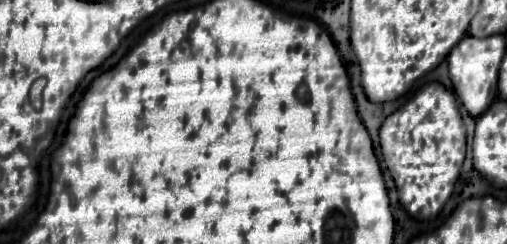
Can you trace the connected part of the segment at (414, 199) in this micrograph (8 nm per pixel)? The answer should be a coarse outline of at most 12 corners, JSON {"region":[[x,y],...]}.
{"region":[[420,87],[380,147],[404,209],[436,217],[466,155],[454,93]]}

